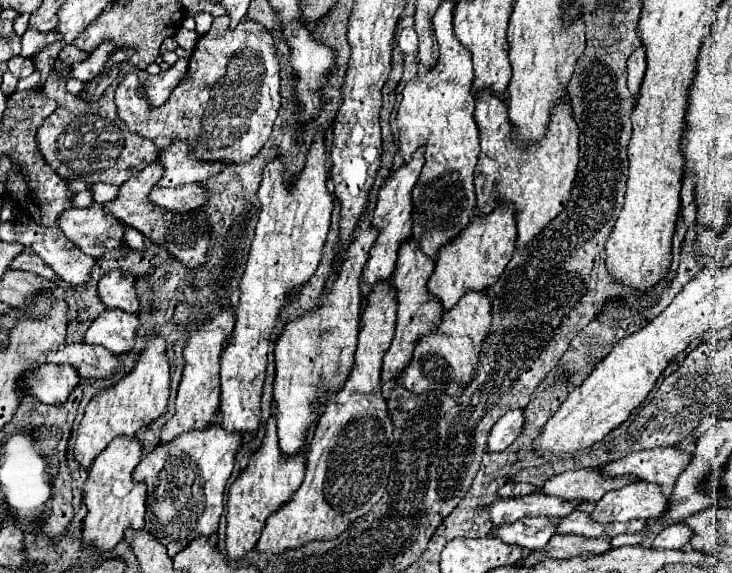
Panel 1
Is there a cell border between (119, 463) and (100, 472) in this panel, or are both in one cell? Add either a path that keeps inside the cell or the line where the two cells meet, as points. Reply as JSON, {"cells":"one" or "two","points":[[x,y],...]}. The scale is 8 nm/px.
{"cells":"one","points":[[107,466]]}

